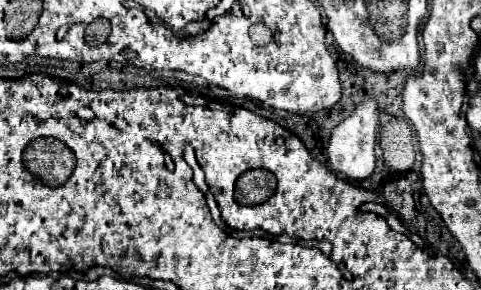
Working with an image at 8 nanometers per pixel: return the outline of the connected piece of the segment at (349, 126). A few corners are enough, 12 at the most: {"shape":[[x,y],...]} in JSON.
{"shape":[[367,96],[331,134],[335,172],[365,180],[375,170],[381,108]]}

